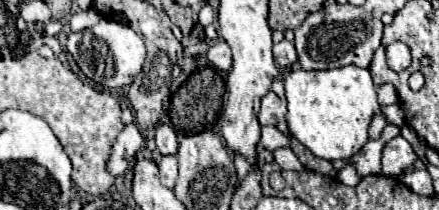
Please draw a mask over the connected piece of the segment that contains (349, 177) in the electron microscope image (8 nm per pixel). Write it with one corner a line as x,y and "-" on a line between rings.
349,164
337,172
337,178
339,178
343,184
347,184
347,186
357,186
359,180
361,180
361,176
357,174
357,170
353,170
353,166
349,166

